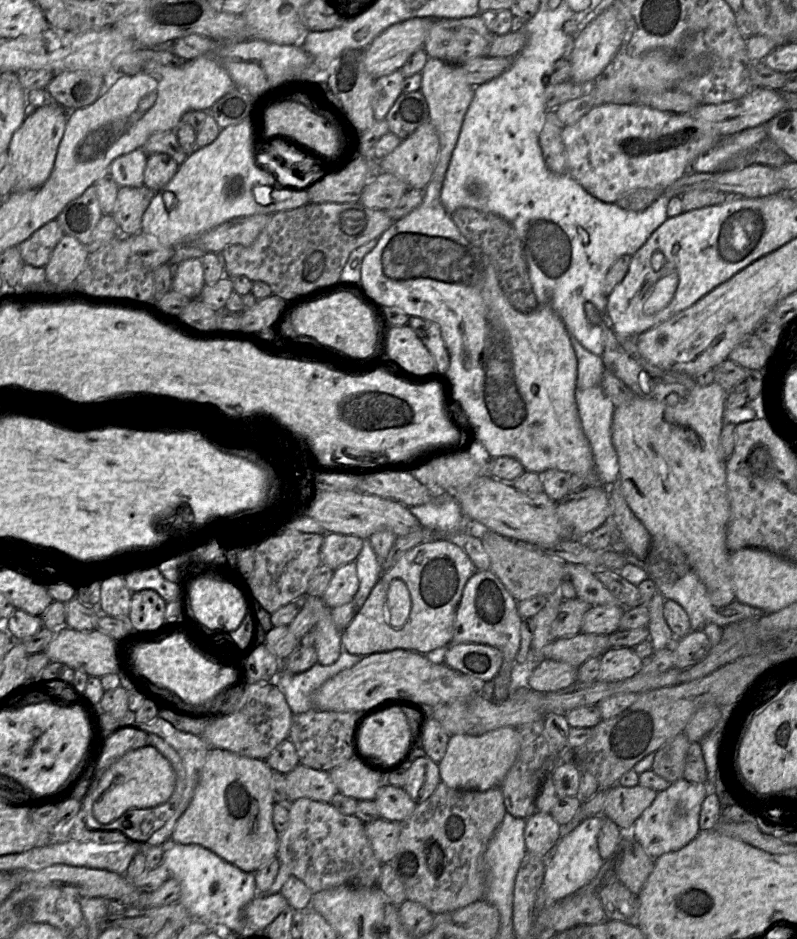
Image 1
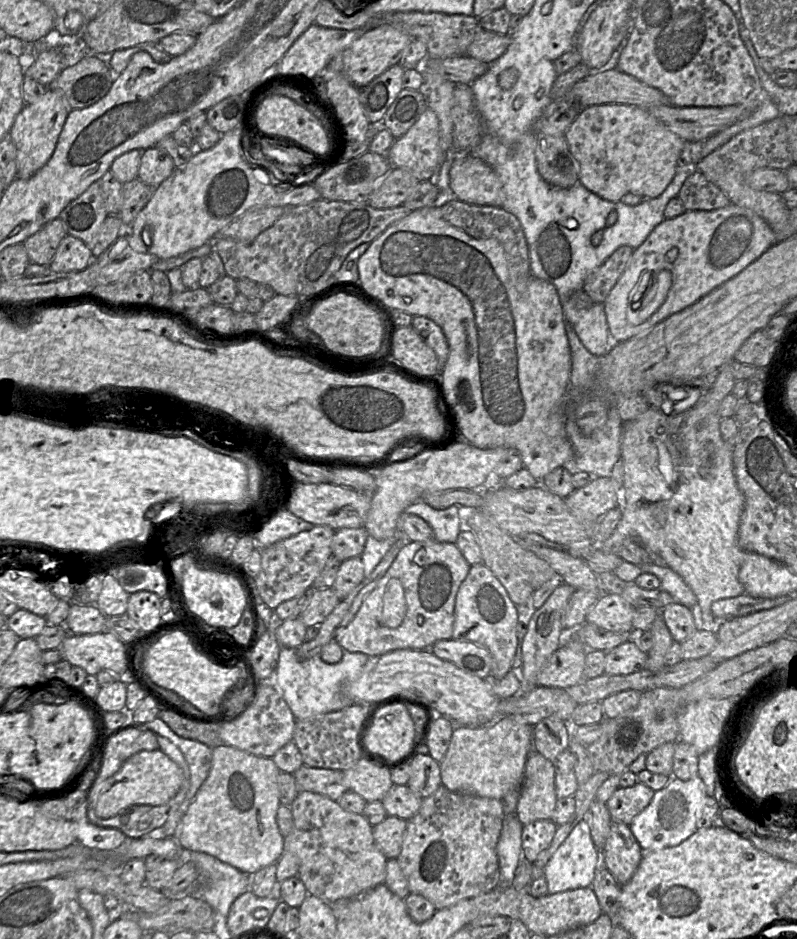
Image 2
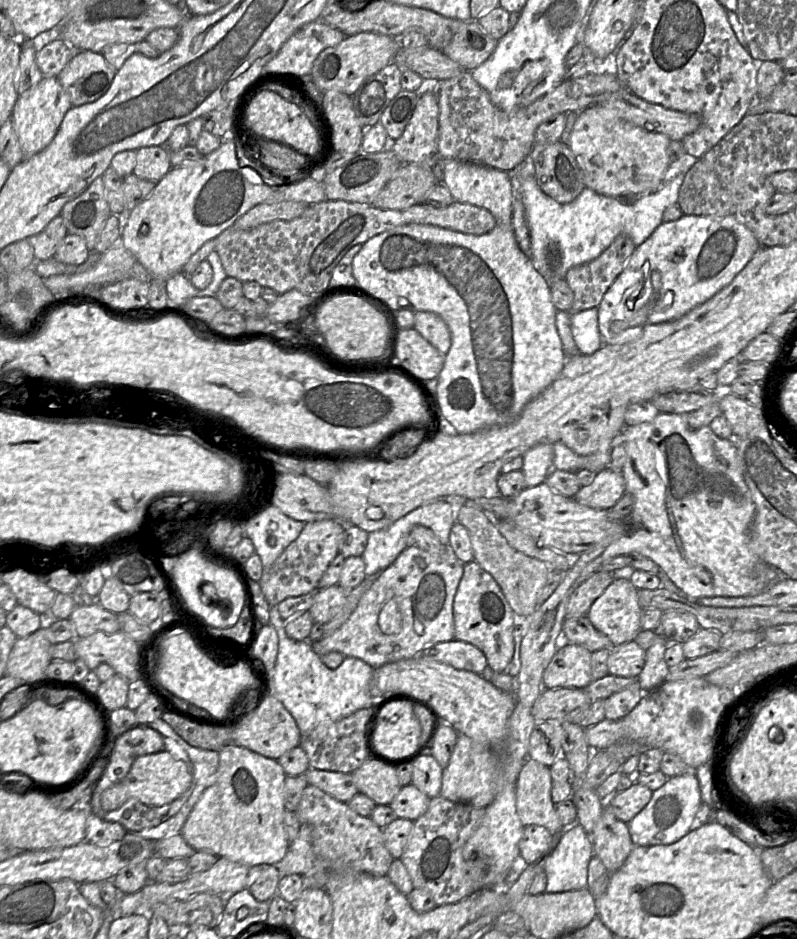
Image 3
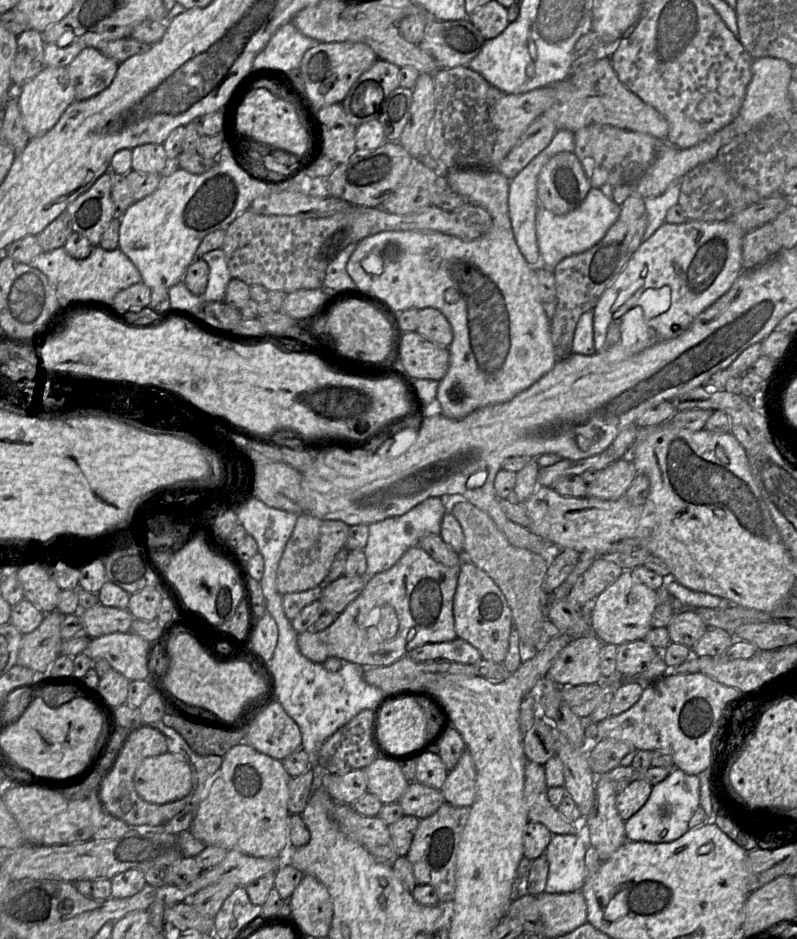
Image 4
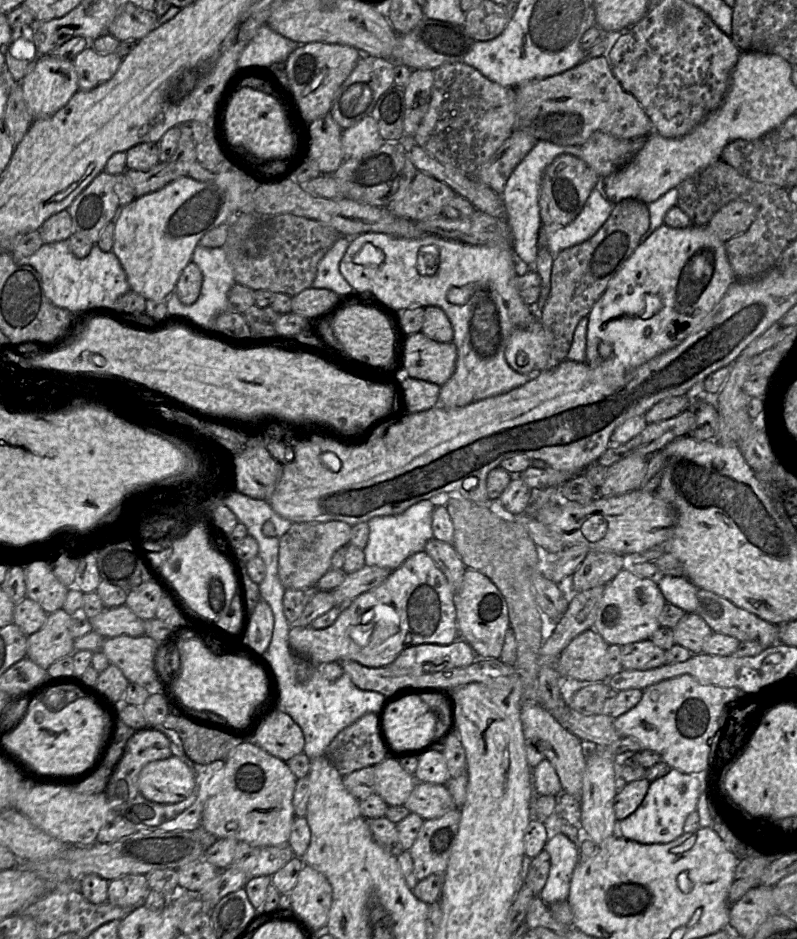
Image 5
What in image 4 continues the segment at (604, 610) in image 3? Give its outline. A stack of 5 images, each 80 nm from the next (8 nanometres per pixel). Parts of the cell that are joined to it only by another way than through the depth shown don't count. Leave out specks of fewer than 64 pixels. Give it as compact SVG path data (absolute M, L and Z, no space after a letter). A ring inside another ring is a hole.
M625 570L593 601L591 610L591 630L604 643L619 646L628 642L644 640L652 629L652 614L660 603L660 591L655 591L634 579L631 571Z

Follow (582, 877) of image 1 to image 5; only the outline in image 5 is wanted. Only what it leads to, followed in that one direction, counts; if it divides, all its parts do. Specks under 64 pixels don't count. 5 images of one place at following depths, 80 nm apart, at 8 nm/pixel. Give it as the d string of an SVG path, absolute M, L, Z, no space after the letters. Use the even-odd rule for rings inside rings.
M563 833L551 837L544 848L550 855L550 871L539 896L547 904L567 900L573 871L580 860L578 847Z

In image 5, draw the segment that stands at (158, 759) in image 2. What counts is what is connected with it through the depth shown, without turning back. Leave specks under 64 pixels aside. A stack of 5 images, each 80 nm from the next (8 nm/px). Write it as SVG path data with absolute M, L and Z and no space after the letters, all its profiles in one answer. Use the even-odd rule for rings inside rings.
M174 755L146 764L139 773L138 789L149 801L175 804L194 791L194 774L188 765Z

